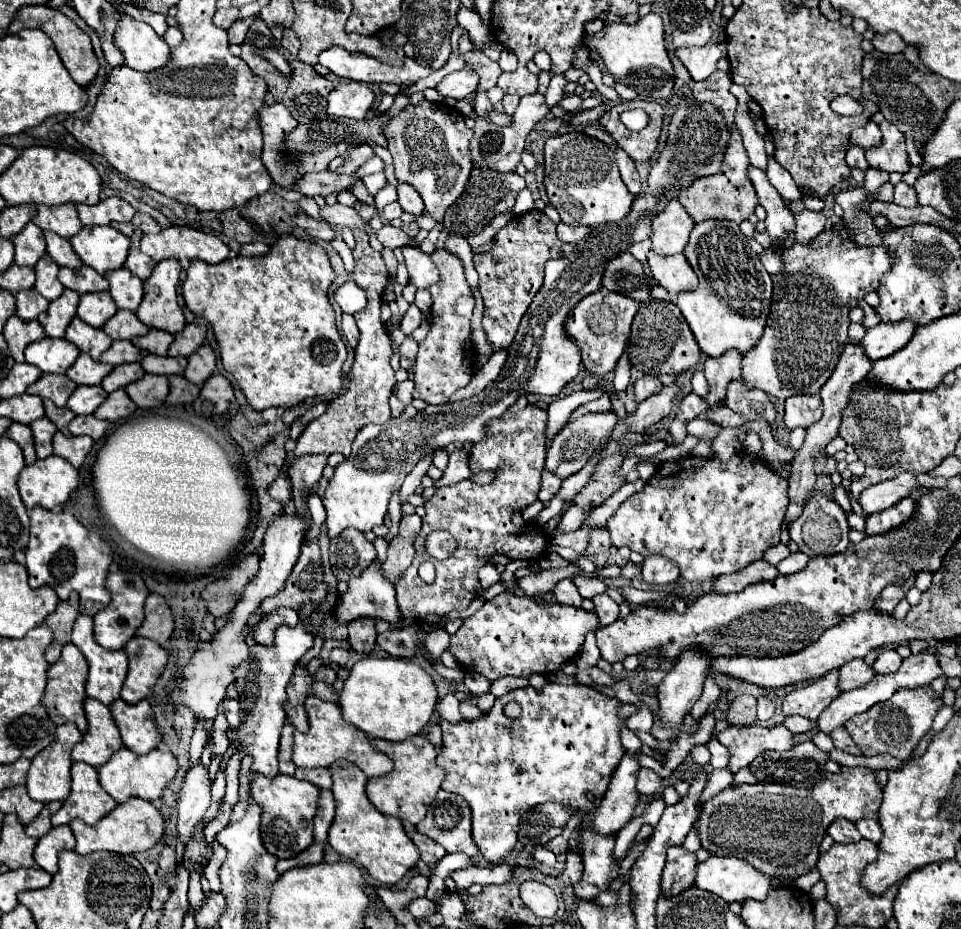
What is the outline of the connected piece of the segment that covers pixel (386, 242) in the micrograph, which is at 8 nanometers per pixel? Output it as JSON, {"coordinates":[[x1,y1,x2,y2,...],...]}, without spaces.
{"coordinates":[[385,225,383,229,377,231,377,238,384,247,389,249,397,249,397,247,405,247,405,245,411,245,411,247,419,247,419,243,425,239,425,231,417,235,417,239,413,241,413,237,409,237,403,229,397,229,393,225]]}

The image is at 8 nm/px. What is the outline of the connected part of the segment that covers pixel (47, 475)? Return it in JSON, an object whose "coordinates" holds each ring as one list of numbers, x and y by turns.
{"coordinates":[[51,455,47,459,37,459,33,465,25,465,17,479,17,487,23,505,31,511,35,505,43,509,53,509,63,505,71,491,75,491,79,475,69,461]]}

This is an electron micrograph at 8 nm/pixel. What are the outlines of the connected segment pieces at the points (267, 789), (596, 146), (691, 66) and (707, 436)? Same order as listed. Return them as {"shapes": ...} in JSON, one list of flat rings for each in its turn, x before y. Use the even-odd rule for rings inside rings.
{"shapes":[[[259,775,251,783,251,793,255,801,259,801,259,805,263,807,261,837,269,853,273,853,279,859,289,859,299,855,313,843,313,817,317,811,319,797,319,789,313,783,283,775,277,775,273,779]],[[567,133,553,135,545,143,545,191,549,203,559,211,561,221,569,225,595,227,609,221,621,221,629,215,635,201,633,193,627,193,617,165,615,149,605,143,585,135,585,133]],[[725,43,719,45,705,45,705,47,695,47,695,49,677,49,675,51,681,63,687,67,689,75,693,81,705,81,717,67,715,63,727,55]],[[699,417,693,419,693,421,687,425,687,433,695,435,695,437,701,439,701,441,709,441,709,443,719,435,719,431,721,431,719,425,711,423,711,421,703,421,703,419,699,419]]]}

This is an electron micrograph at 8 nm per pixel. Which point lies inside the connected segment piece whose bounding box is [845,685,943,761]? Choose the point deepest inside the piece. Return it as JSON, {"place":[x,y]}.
{"place":[895,726]}

